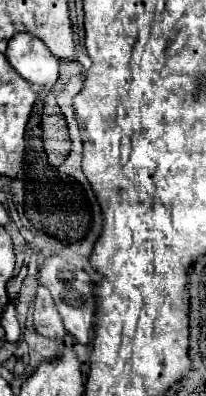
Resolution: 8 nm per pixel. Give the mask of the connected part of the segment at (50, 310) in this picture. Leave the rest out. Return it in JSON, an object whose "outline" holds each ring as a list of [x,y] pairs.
{"outline":[[[43,286],[37,288],[37,298],[35,298],[35,306],[33,306],[33,318],[35,318],[35,330],[45,336],[45,338],[63,338],[65,336],[65,326],[63,320],[57,312],[57,306],[49,294],[49,290],[45,290]]]}

